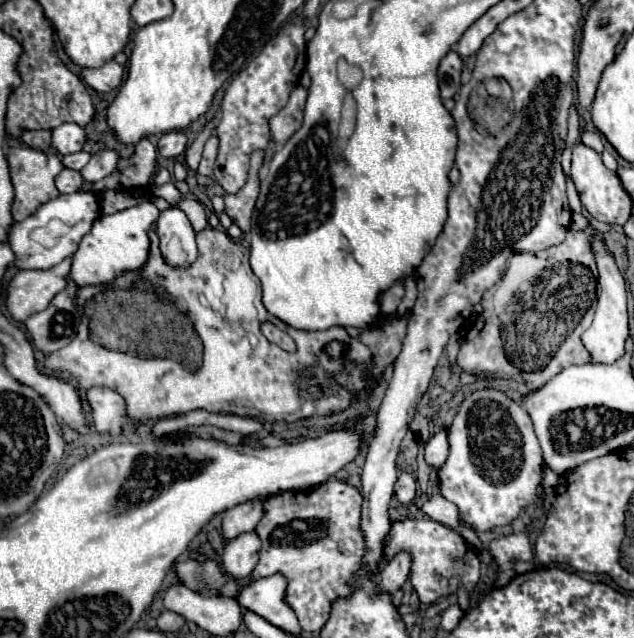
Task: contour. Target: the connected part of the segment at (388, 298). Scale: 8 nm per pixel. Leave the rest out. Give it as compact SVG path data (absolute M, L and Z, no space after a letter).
M395 282L395 284L391 286L391 290L387 290L387 292L381 296L381 312L383 312L383 314L395 314L401 298L403 298L403 284L401 284L401 282Z

